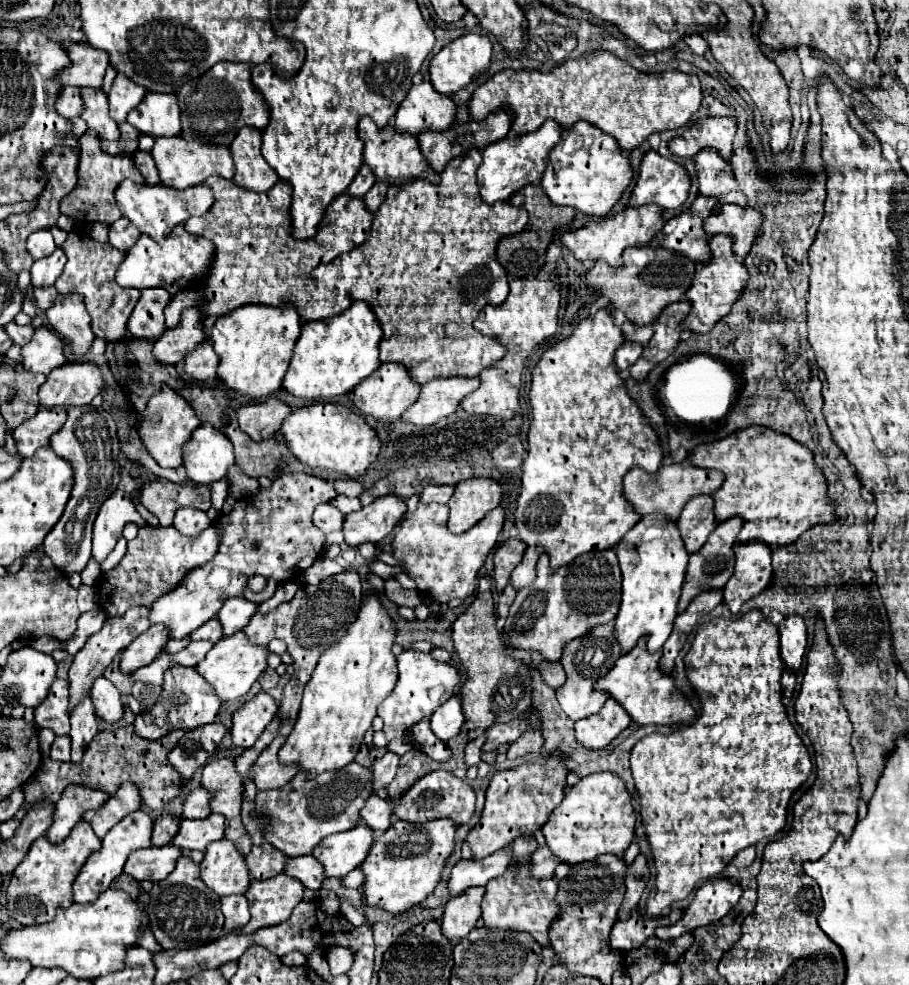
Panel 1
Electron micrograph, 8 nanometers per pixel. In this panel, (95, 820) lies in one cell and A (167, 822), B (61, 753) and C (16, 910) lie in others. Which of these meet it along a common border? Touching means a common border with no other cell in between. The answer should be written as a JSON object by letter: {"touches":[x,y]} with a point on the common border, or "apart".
{"A":"apart","B":"apart","C":{"touches":[92,828]}}

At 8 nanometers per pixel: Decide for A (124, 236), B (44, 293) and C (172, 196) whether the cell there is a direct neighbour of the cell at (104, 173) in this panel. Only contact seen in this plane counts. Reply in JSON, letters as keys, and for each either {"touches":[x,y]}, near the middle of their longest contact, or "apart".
{"A":{"touches":[115,221]},"B":"apart","C":{"touches":[114,198]}}

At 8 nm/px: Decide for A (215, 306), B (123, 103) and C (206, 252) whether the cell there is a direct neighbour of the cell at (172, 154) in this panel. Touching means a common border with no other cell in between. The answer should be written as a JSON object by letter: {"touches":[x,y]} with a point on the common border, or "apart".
{"A":{"touches":[216,175]},"B":"apart","C":"apart"}

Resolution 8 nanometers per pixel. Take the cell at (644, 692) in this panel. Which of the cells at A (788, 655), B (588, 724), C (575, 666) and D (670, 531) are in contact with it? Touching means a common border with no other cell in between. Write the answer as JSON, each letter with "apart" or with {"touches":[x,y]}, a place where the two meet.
{"A":"apart","B":{"touches":[622,707]},"C":{"touches":[605,675]},"D":{"touches":[652,652]}}

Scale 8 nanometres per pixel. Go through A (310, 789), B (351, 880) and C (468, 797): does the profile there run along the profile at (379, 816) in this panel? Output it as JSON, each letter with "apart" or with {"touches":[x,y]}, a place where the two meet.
{"A":{"touches":[363,807]},"B":"apart","C":{"touches":[390,809]}}

